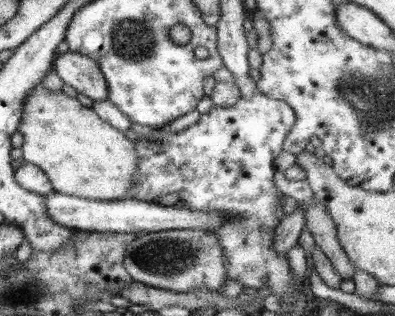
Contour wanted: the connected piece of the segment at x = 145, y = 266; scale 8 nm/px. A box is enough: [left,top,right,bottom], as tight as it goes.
[123,230,229,293]

